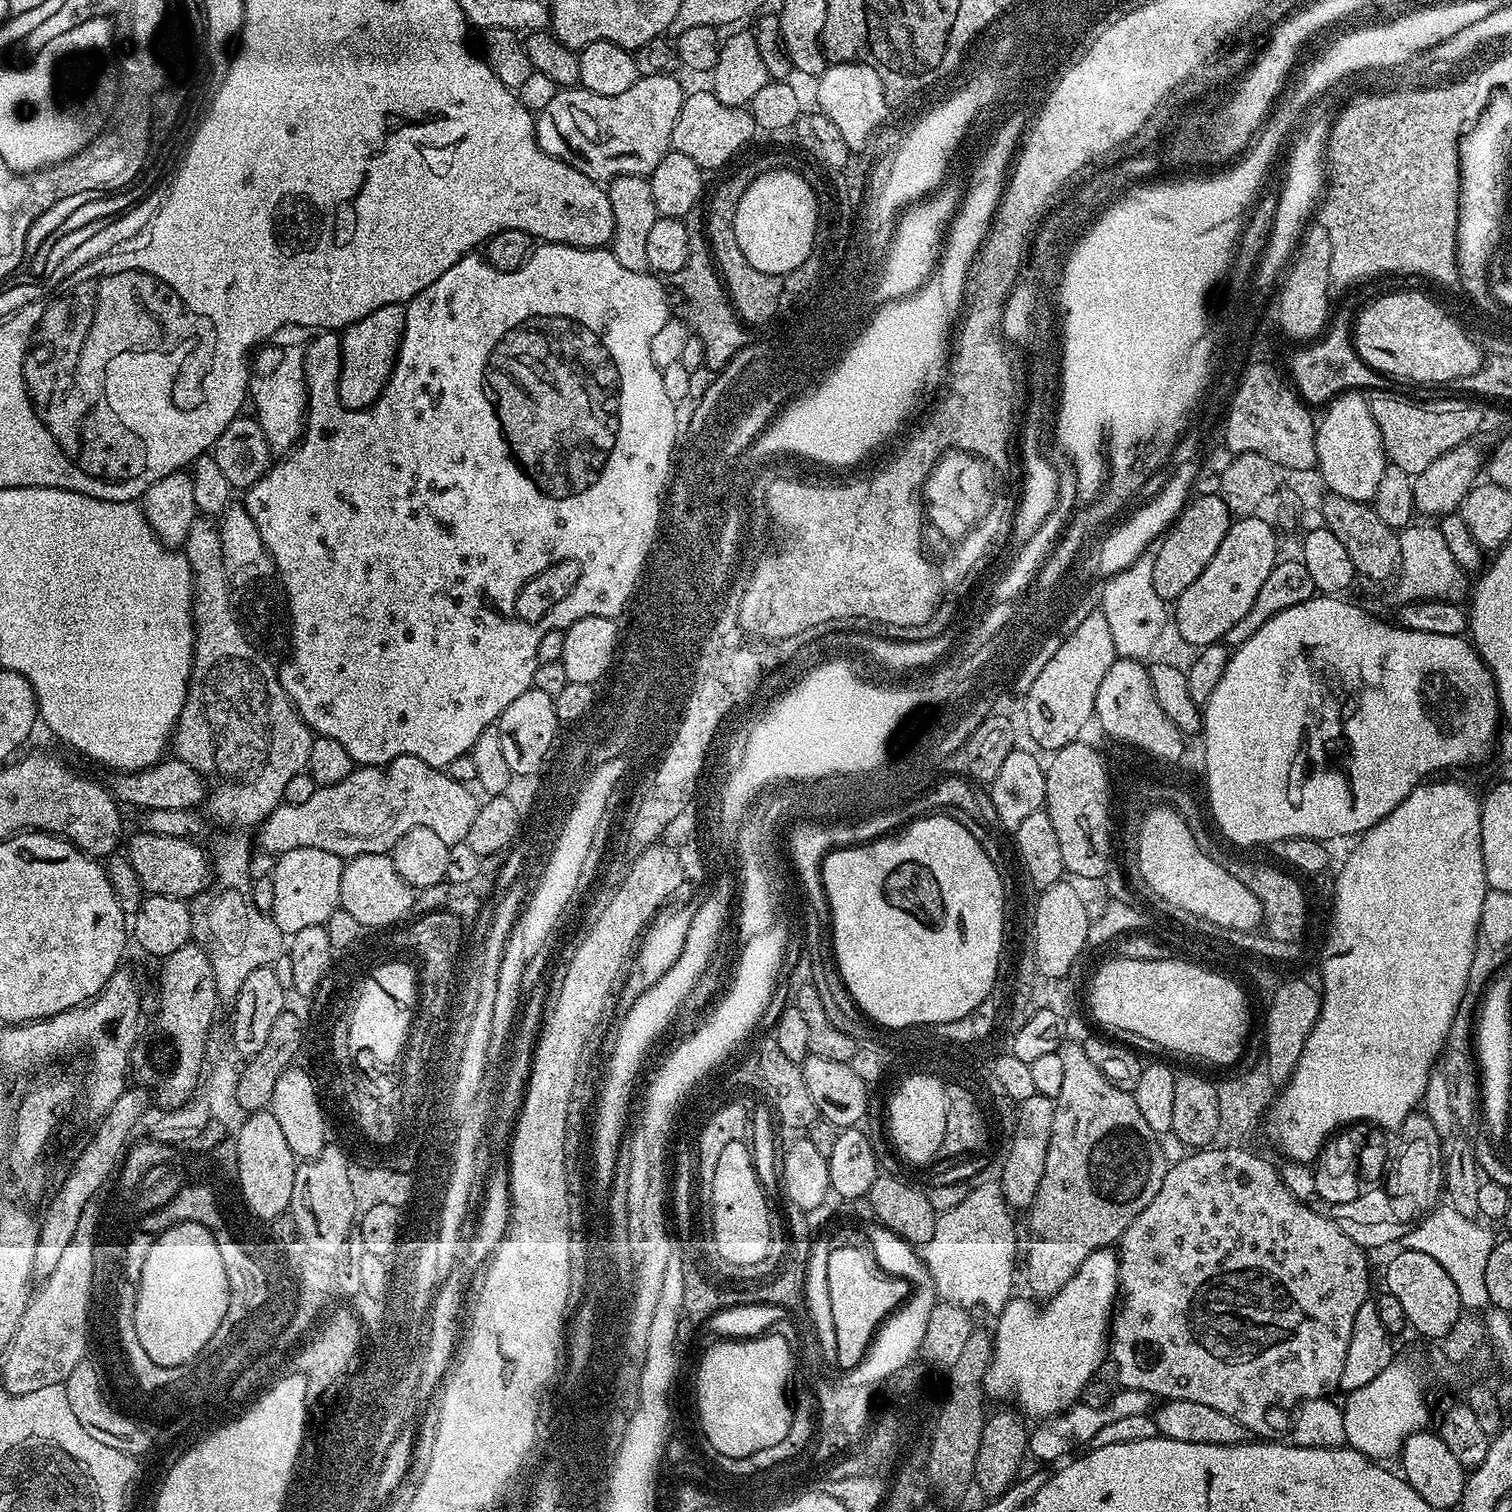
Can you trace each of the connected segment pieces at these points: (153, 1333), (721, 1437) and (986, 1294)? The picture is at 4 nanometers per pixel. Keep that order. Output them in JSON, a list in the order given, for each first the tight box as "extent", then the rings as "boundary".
[{"extent":[136,1224,229,1369],"boundary":[[[195,1224],[165,1227],[155,1237],[146,1255],[138,1290],[136,1328],[146,1354],[162,1367],[179,1369],[181,1366],[191,1365],[215,1338],[218,1328],[225,1323],[229,1305],[226,1270],[211,1232]]]},{"extent":[694,1335,793,1459],"boundary":[[[760,1335],[755,1338],[724,1338],[720,1344],[712,1344],[704,1352],[700,1365],[694,1369],[697,1380],[697,1414],[700,1428],[714,1450],[734,1459],[746,1459],[755,1452],[765,1450],[782,1442],[791,1430],[793,1409],[788,1406],[784,1390],[790,1382],[785,1380],[787,1353],[780,1342],[764,1340]]]},{"extent":[922,1182,1018,1314],"boundary":[[[996,1182],[973,1187],[954,1210],[937,1215],[934,1234],[930,1242],[922,1245],[922,1259],[926,1270],[930,1270],[930,1278],[934,1278],[937,1297],[943,1303],[969,1310],[985,1308],[991,1314],[998,1314],[1013,1299],[1012,1275],[1018,1272],[1018,1252],[1016,1256],[1016,1224],[1012,1216],[1013,1209],[1009,1208]]]}]

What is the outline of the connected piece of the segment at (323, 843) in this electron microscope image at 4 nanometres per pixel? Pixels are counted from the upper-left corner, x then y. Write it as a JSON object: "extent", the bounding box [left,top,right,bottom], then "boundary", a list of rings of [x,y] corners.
{"extent":[258,756,478,858],"boundary":[[[394,756],[386,764],[370,764],[353,767],[352,773],[342,782],[325,788],[317,787],[315,794],[306,802],[285,804],[281,802],[259,826],[258,844],[263,851],[283,854],[299,848],[330,850],[330,854],[351,858],[362,854],[388,854],[407,831],[415,827],[434,830],[449,846],[460,846],[468,839],[470,826],[474,826],[478,800],[472,797],[473,789],[454,782],[447,771],[422,762],[413,756]]]}

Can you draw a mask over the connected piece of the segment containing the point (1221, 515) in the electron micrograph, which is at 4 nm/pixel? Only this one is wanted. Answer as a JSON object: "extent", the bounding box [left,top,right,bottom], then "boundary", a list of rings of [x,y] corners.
{"extent":[1154,494,1233,602],"boundary":[[[1213,494],[1213,496],[1200,496],[1189,499],[1184,508],[1181,509],[1179,516],[1173,520],[1170,527],[1163,533],[1162,539],[1156,548],[1154,558],[1154,591],[1158,598],[1165,602],[1174,602],[1210,566],[1210,558],[1222,546],[1222,538],[1230,530],[1233,522],[1231,510],[1226,506],[1223,496]]]}

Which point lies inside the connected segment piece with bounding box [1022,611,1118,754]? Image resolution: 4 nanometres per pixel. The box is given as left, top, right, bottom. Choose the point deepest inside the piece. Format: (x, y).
(1059, 705)

